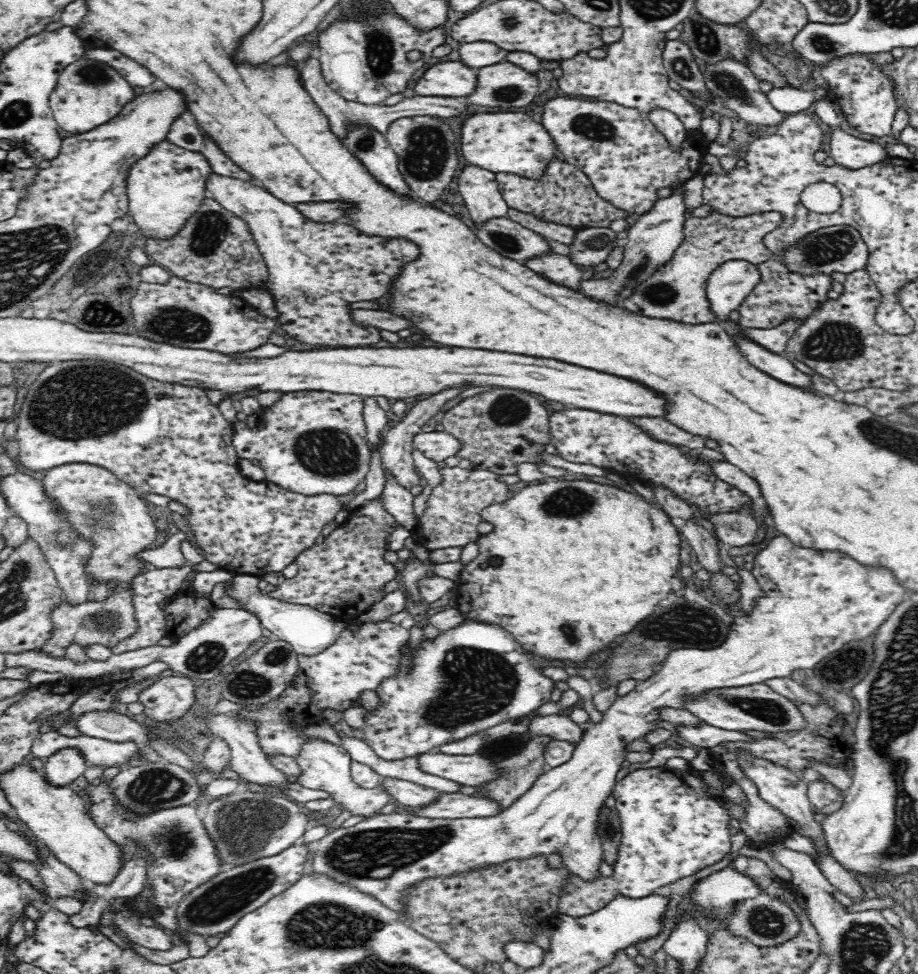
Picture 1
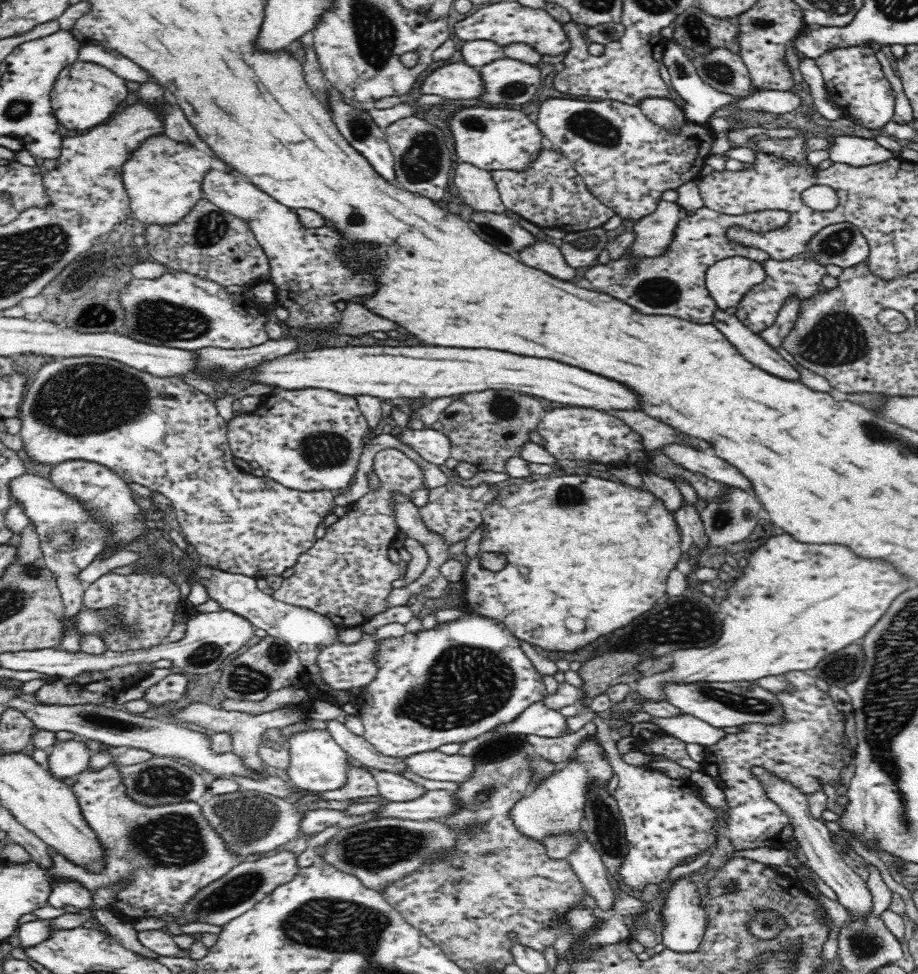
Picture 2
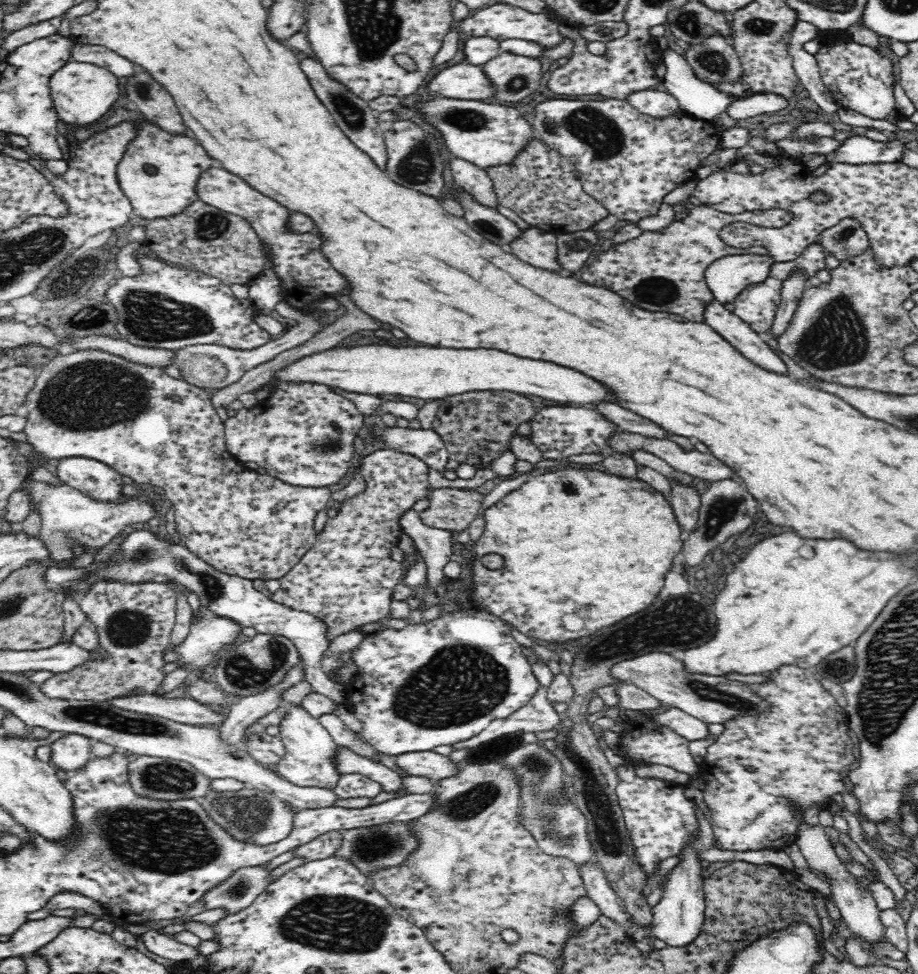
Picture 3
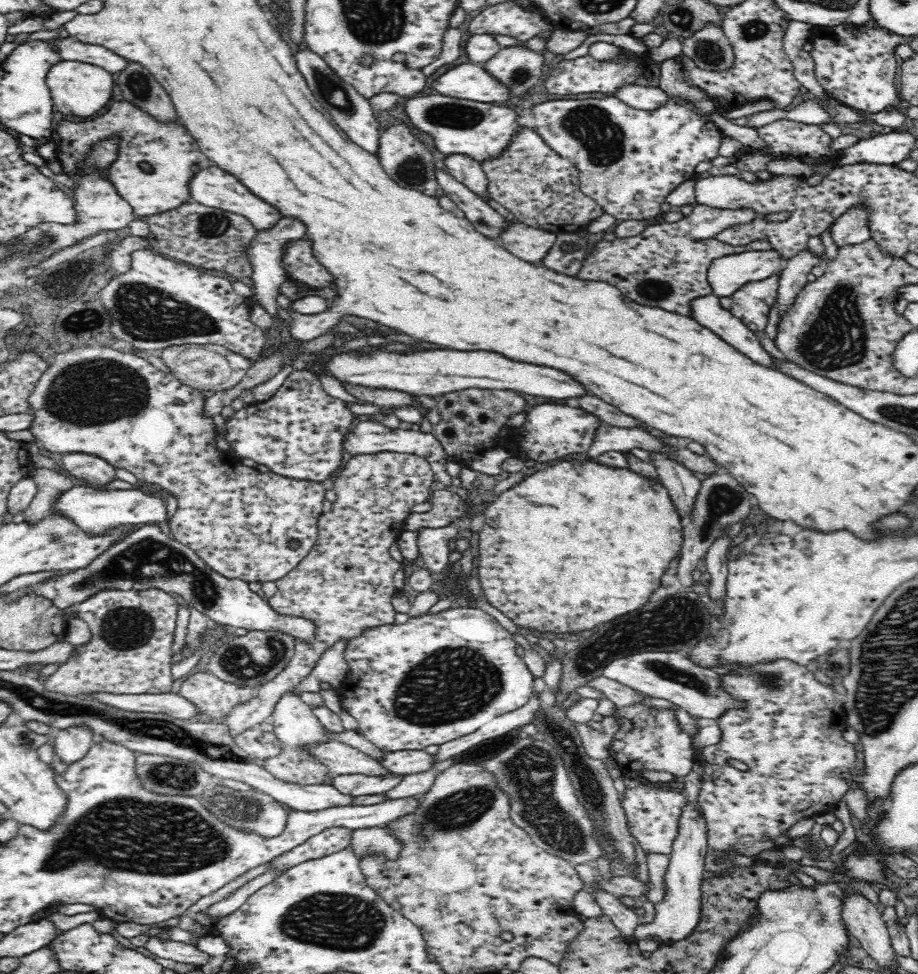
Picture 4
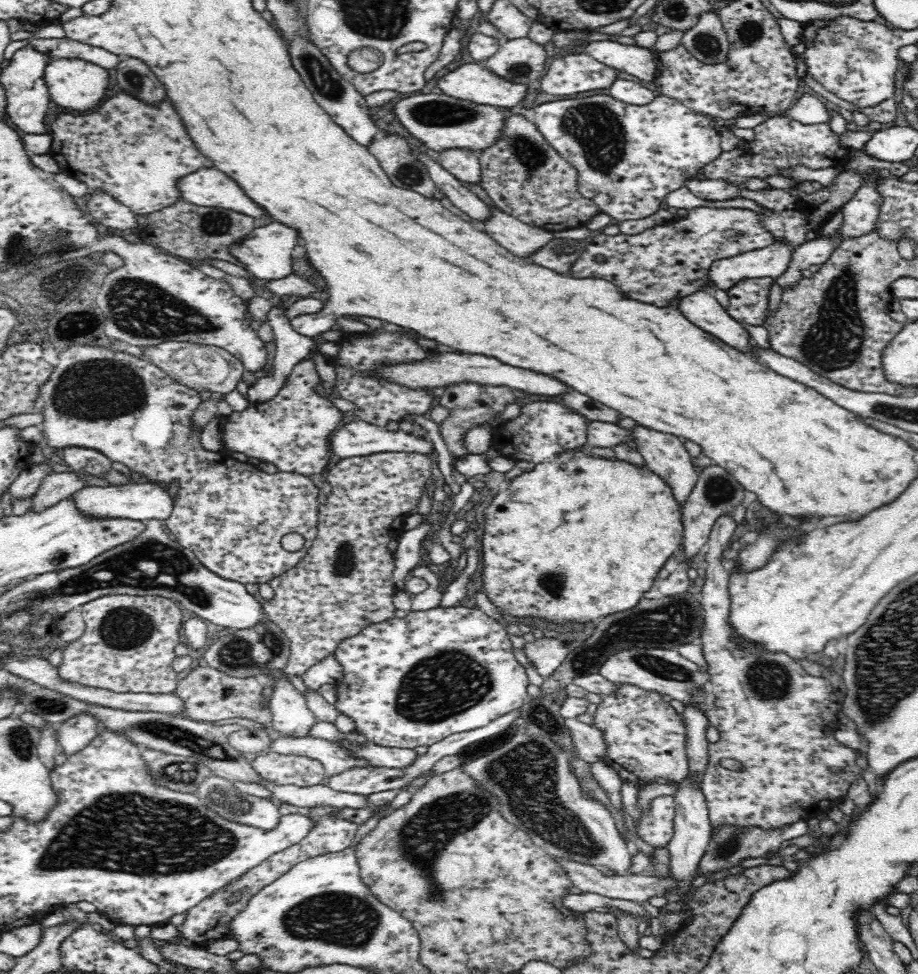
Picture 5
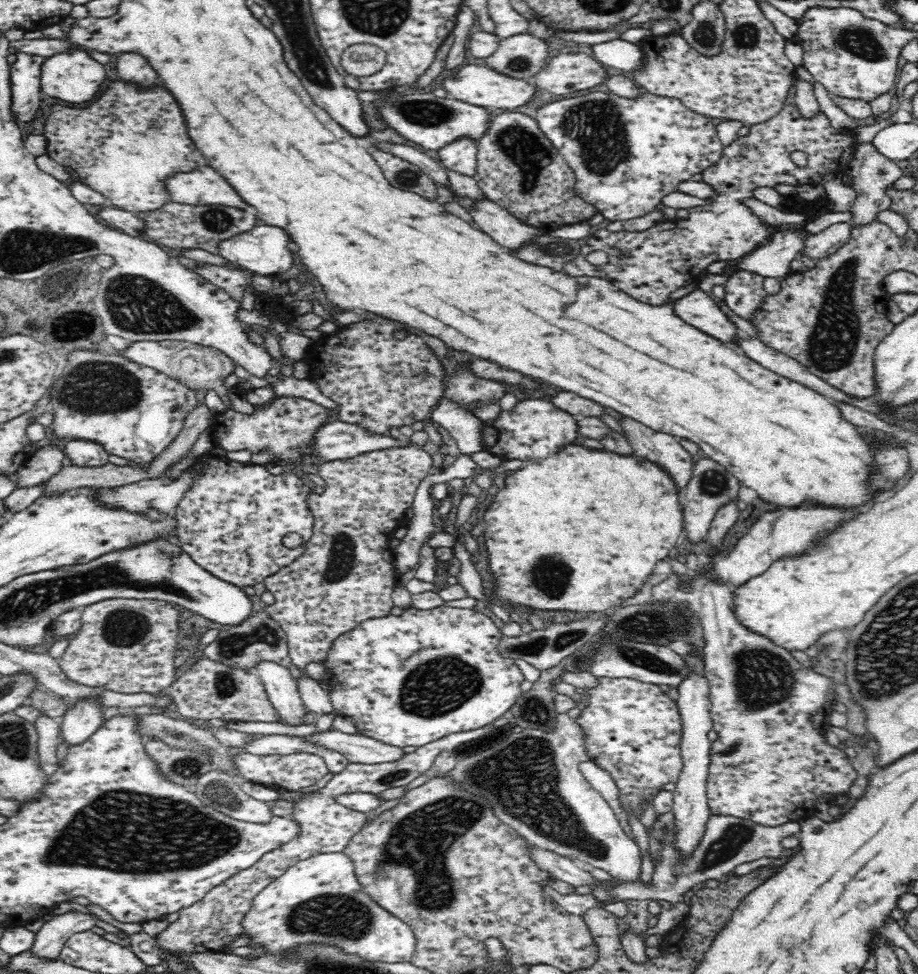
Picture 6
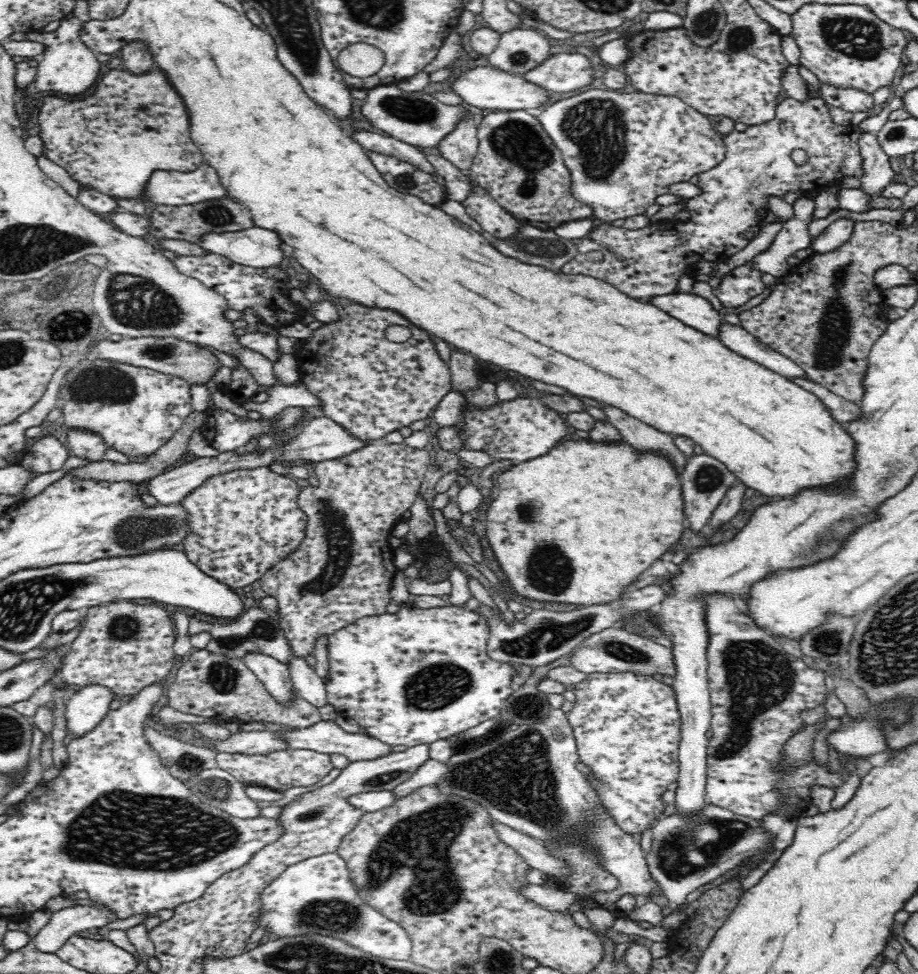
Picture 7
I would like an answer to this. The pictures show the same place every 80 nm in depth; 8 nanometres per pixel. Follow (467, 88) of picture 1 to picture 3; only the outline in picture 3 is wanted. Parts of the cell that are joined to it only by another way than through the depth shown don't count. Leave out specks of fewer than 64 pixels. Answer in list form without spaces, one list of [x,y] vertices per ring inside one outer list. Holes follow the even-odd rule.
[[[466,61],[434,75],[428,88],[430,92],[438,92],[439,96],[444,98],[469,101],[484,101],[495,97],[497,91],[481,65],[473,65]]]

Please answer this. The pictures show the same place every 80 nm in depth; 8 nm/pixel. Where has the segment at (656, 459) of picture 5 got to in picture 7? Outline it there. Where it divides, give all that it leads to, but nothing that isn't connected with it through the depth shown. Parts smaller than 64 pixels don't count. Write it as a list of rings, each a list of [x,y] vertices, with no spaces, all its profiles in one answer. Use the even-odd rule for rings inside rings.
[[[602,402],[598,403],[607,421],[620,432],[623,440],[627,440],[636,450],[653,450],[667,456],[675,464],[679,473],[682,472],[688,455],[672,443],[672,438],[668,437],[668,434],[658,431],[610,404],[604,406]]]

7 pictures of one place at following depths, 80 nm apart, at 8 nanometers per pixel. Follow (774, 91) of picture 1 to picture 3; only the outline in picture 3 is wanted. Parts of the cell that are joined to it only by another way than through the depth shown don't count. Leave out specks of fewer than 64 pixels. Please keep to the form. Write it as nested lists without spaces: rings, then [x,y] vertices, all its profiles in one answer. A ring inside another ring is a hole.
[[[772,93],[755,94],[732,101],[725,112],[730,118],[740,120],[750,118],[750,116],[758,116],[758,114],[775,113],[786,108],[786,106],[788,106],[788,99],[784,99],[780,95]]]

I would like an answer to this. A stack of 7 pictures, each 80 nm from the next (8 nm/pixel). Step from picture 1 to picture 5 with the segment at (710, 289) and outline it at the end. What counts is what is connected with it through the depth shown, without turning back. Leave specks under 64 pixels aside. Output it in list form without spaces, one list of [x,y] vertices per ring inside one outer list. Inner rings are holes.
[[[775,238],[770,246],[714,261],[707,272],[709,280],[716,288],[726,291],[742,278],[782,276],[792,260],[795,248],[789,242]]]

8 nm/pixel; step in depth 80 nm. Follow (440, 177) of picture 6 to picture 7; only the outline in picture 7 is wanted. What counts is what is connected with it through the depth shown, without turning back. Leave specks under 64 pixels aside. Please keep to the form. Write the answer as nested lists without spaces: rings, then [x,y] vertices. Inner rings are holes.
[[[357,129],[349,137],[358,142],[366,152],[373,151],[382,155],[393,156],[414,166],[419,166],[421,170],[434,174],[434,176],[437,174],[434,166],[424,157],[421,148],[406,144],[406,142],[402,142],[393,136],[383,136],[366,129]]]

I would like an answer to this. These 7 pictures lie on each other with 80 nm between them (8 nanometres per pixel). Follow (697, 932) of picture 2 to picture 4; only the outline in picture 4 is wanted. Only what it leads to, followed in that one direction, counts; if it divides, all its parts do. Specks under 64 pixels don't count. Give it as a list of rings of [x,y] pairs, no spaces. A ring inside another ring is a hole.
[[[686,800],[678,818],[678,835],[673,843],[668,869],[665,872],[666,898],[664,902],[655,905],[653,922],[647,925],[638,925],[634,931],[636,941],[644,940],[648,936],[658,936],[664,943],[686,938],[700,922],[701,883],[704,881],[705,859],[710,849],[708,845],[708,827],[699,803]]]

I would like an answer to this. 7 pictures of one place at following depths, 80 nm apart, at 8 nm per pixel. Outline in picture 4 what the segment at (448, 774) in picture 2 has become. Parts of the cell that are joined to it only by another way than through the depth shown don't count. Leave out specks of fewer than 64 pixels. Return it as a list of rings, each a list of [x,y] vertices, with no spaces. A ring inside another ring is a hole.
[[[396,750],[394,752],[382,751],[382,756],[376,758],[378,763],[386,770],[396,774],[416,774],[432,768],[432,755],[420,750]]]

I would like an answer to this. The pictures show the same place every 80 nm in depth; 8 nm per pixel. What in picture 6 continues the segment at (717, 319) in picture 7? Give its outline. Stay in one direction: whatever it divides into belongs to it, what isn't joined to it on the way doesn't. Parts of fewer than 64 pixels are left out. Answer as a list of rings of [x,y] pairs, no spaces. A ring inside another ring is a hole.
[[[694,289],[682,298],[671,300],[671,297],[664,304],[672,305],[674,313],[682,318],[684,322],[695,326],[698,330],[724,342],[736,340],[738,330],[728,320],[724,312],[720,311],[714,299],[702,289]]]

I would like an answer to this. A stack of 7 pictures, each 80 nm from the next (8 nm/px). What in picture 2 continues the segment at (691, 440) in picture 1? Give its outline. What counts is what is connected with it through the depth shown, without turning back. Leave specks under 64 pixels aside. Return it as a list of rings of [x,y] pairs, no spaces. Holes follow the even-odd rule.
[[[612,410],[606,411],[611,416],[624,422],[633,432],[640,434],[644,449],[652,451],[666,444],[686,444],[690,442],[690,437],[677,433],[670,426],[656,421],[644,412],[632,410]]]

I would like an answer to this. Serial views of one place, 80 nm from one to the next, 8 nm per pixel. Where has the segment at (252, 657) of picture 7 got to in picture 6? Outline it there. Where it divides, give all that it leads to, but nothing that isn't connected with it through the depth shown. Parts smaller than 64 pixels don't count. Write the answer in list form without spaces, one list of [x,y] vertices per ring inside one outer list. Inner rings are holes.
[[[258,660],[251,670],[264,683],[268,698],[281,718],[279,721],[294,726],[302,724],[306,707],[290,671],[273,660]]]

